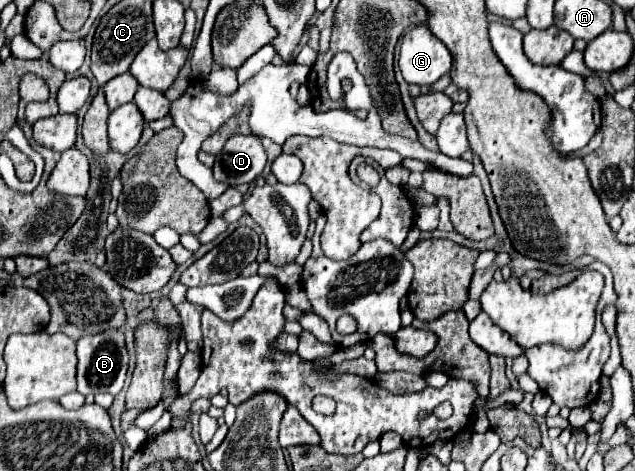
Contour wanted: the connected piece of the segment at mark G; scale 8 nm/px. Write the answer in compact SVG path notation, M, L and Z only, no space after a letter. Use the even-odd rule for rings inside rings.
M417 26L403 34L399 68L409 84L433 84L451 68L451 54L427 26Z

